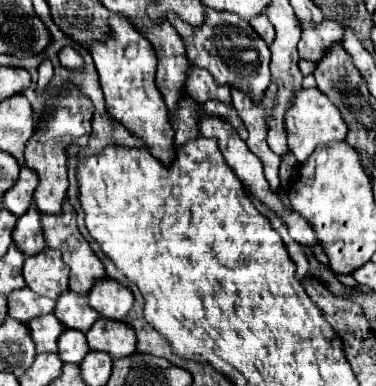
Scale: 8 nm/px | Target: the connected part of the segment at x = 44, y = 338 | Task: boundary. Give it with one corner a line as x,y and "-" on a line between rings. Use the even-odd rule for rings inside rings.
52,313
44,315
42,319
32,319
28,323
28,329
38,353
56,353
56,341
64,327

